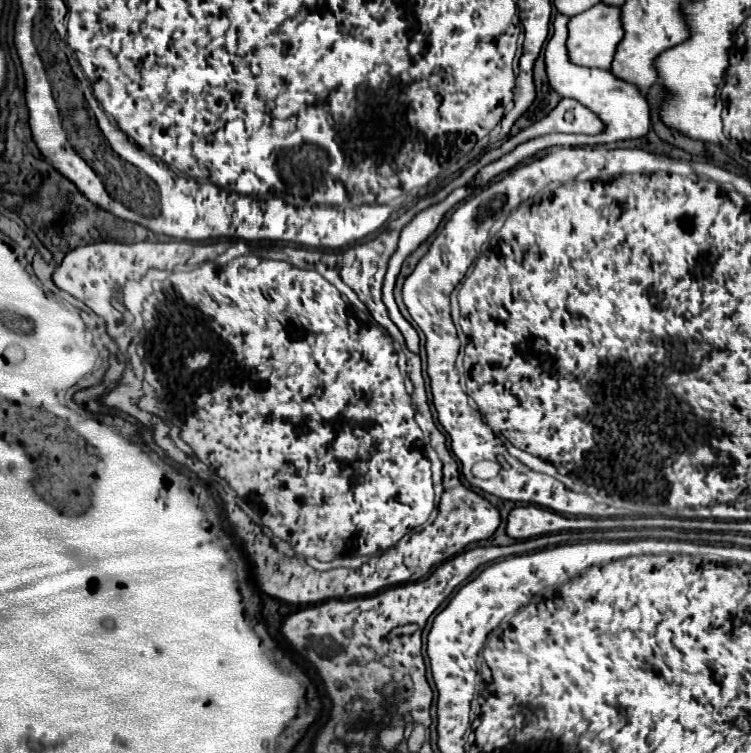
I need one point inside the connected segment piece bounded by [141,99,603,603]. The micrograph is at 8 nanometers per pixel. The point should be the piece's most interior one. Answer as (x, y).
(240, 351)

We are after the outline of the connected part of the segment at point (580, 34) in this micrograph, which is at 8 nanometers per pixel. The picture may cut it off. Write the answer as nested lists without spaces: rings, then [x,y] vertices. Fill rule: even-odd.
[[[597,3],[589,11],[571,17],[569,19],[569,37],[567,37],[569,59],[575,65],[609,69],[613,55],[615,55],[615,47],[623,37],[623,27],[621,27],[619,17],[621,17],[619,7],[609,7],[609,5],[603,5],[603,3]]]

